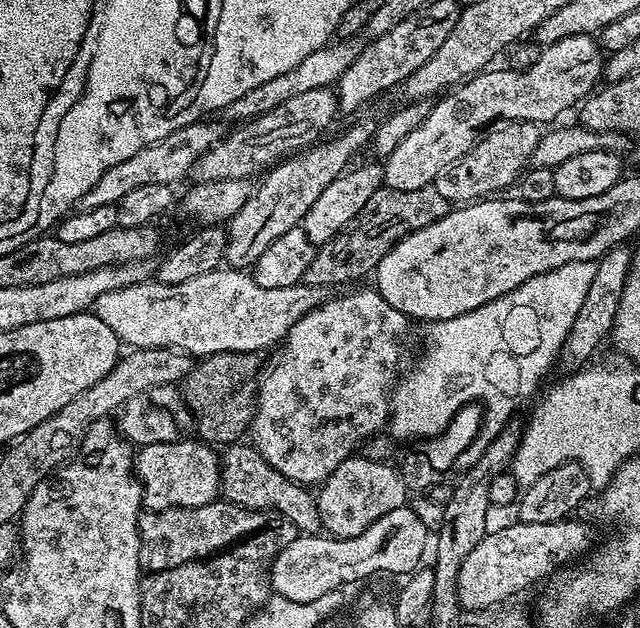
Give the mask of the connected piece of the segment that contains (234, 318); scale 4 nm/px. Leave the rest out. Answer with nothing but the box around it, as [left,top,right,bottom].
[92,268,327,356]

